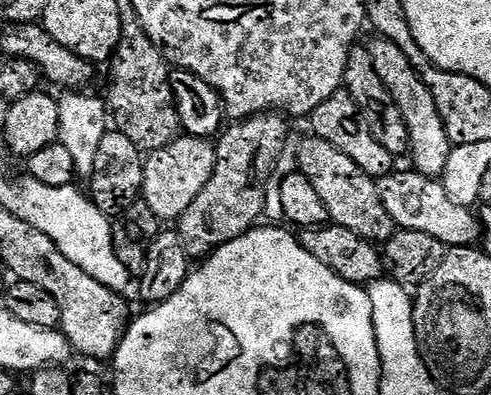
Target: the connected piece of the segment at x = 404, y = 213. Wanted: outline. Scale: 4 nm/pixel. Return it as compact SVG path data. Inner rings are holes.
M410 174L410 176L404 177L402 180L398 178L388 178L381 182L380 184L380 200L378 196L378 204L381 204L382 207L385 208L384 212L389 216L390 219L393 220L397 225L395 226L397 229L403 230L405 232L424 232L425 235L429 237L432 241L435 241L437 245L443 246L443 244L449 244L447 247L449 249L455 250L458 248L467 248L469 245L473 243L472 241L472 224L474 228L474 216L467 212L467 207L451 204L448 200L448 196L445 195L443 187L438 186L437 181L435 179L428 179L425 176Z

